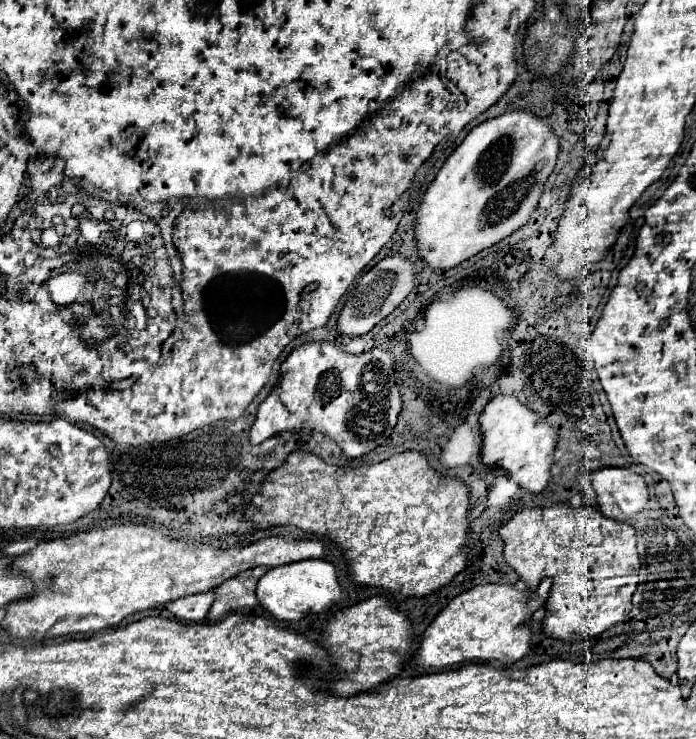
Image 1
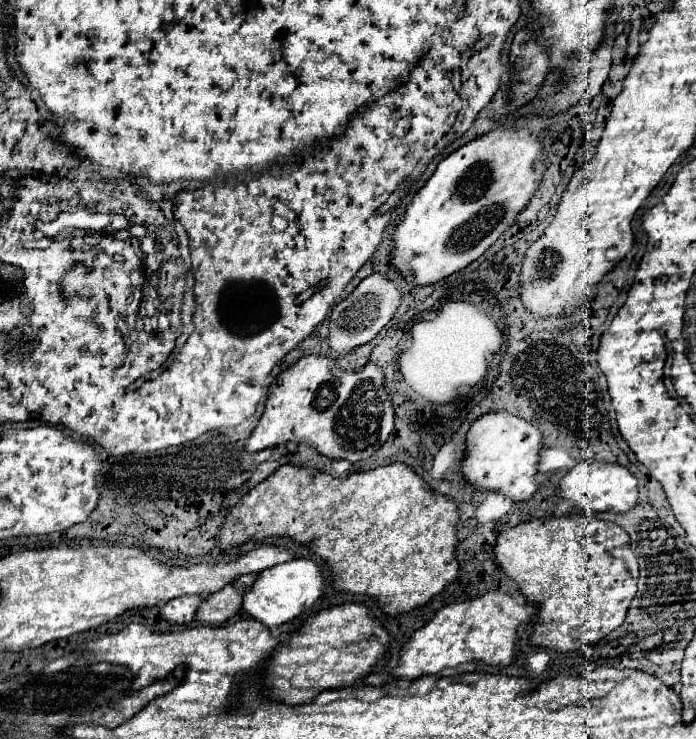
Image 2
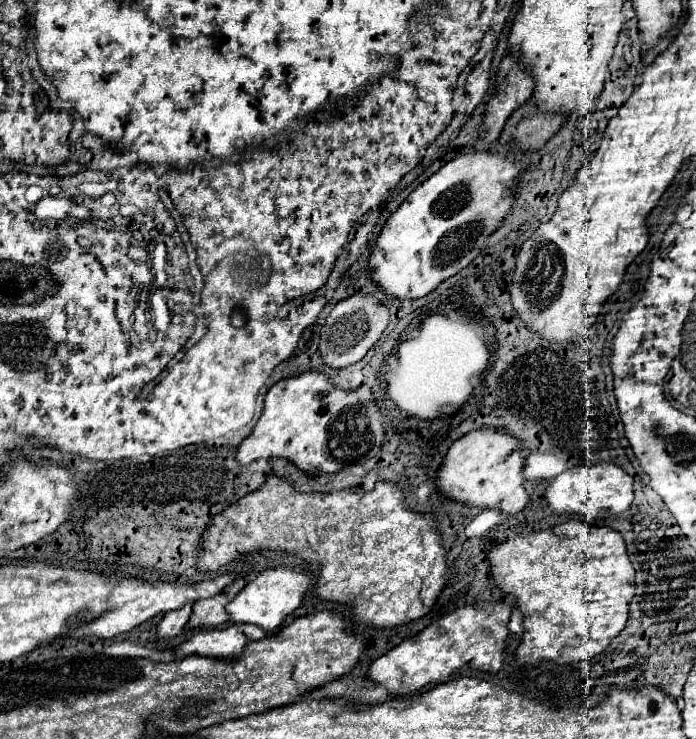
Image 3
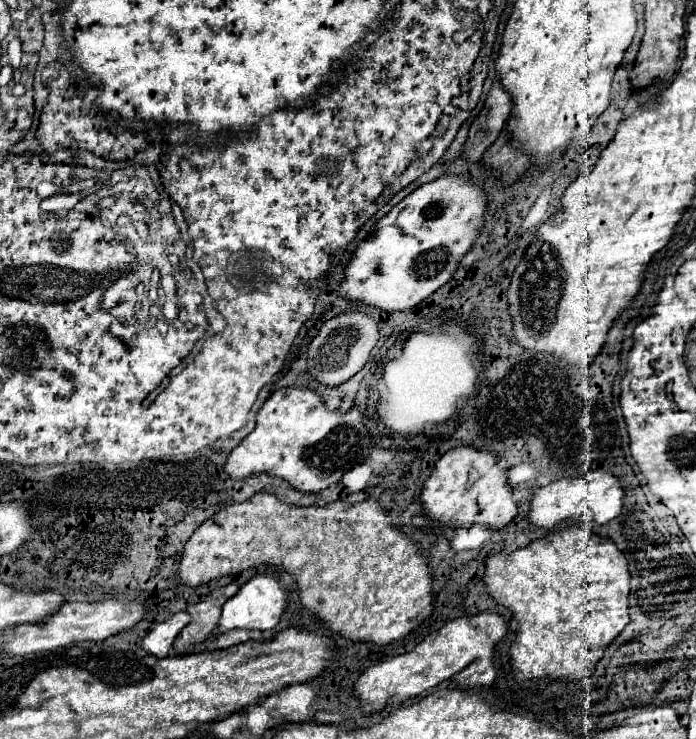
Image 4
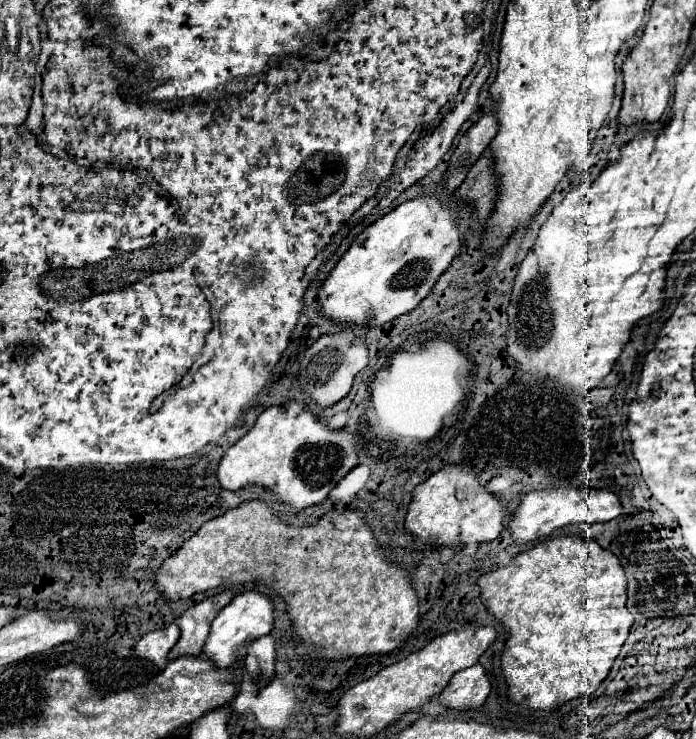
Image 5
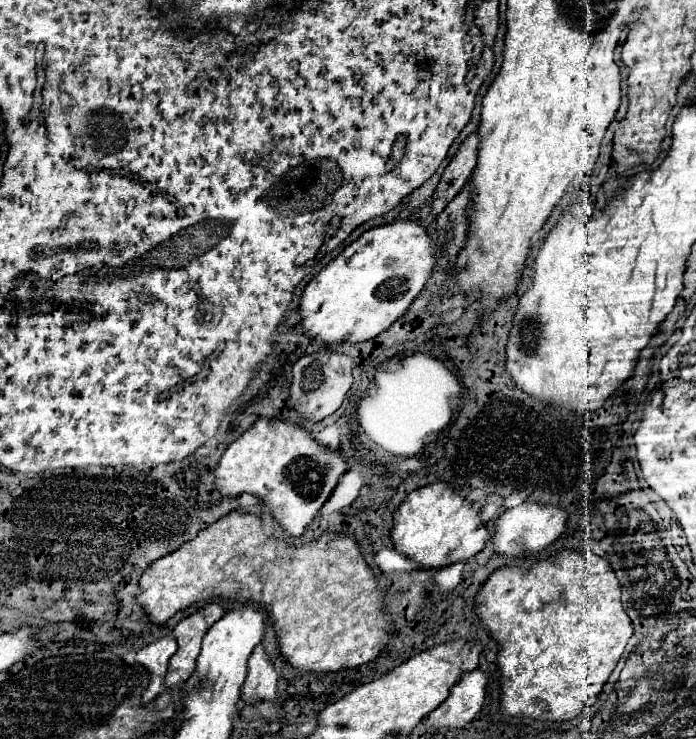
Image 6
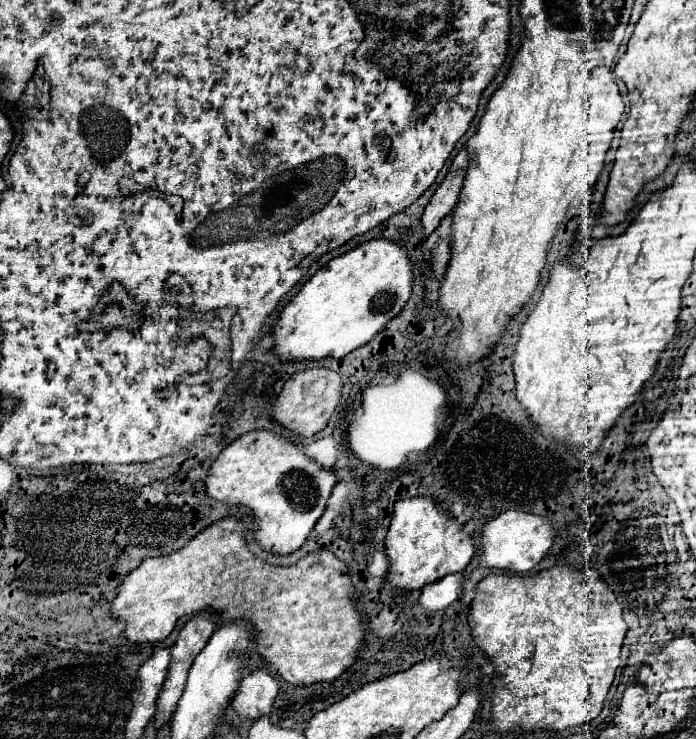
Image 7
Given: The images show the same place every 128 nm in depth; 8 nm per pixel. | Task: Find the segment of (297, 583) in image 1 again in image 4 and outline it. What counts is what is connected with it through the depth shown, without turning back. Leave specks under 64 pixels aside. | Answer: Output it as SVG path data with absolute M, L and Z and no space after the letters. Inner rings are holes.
M256 576L250 582L246 582L236 596L232 596L224 608L220 622L216 626L216 634L224 634L236 628L246 628L246 630L272 630L284 612L286 606L286 592L280 588L278 580L272 576Z

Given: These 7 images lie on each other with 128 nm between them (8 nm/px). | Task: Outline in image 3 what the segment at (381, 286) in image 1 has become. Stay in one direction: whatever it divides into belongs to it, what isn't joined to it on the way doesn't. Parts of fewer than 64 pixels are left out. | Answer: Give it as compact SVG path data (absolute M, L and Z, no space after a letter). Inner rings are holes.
M354 294L348 300L338 302L320 330L318 350L324 364L330 368L346 368L360 362L366 352L380 340L384 328L388 326L388 318L390 310L366 294Z

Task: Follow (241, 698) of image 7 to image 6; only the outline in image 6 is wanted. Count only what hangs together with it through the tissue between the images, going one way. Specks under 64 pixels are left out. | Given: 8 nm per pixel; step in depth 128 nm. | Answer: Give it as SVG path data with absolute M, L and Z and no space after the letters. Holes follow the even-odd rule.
M262 644L254 648L250 662L248 662L248 676L242 686L242 702L252 704L260 700L268 700L268 696L276 696L276 670L268 660Z

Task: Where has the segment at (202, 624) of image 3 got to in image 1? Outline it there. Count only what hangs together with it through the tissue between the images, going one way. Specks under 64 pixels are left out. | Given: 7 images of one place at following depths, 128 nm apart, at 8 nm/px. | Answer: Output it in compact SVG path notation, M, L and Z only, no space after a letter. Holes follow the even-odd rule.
M258 566L258 568L252 568L252 570L240 572L238 576L222 582L214 590L214 604L212 604L210 612L206 614L206 618L210 622L216 622L222 616L226 616L228 612L234 612L234 610L240 610L240 608L254 608L258 604L256 584L266 570L268 568Z

